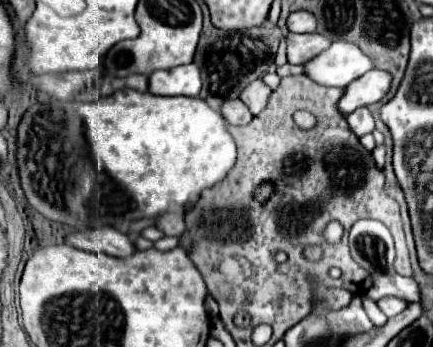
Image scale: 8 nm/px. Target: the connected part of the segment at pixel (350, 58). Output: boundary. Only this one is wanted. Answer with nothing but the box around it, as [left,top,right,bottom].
[303,41,373,87]

